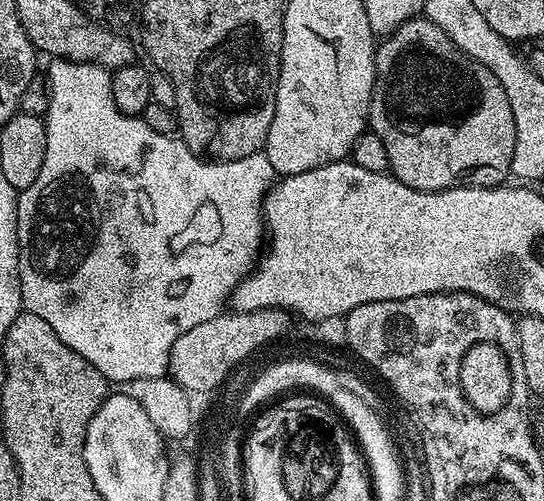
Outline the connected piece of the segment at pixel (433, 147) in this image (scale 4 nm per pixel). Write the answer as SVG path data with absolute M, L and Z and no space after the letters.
M416 17L405 21L390 36L384 38L375 49L375 84L371 98L370 130L381 137L381 145L385 145L385 153L389 153L387 162L390 174L405 185L422 191L444 191L450 187L498 187L508 182L511 175L511 162L515 152L515 126L513 125L513 109L509 109L509 97L505 97L505 89L501 89L501 81L489 73L481 64L473 62L459 52L445 37L445 31L426 17Z

